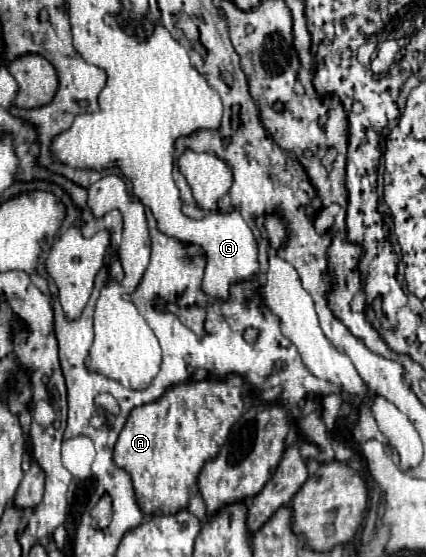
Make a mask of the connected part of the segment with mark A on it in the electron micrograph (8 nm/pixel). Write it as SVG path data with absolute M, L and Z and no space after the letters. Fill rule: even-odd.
M237 375L223 381L187 381L171 387L159 401L131 411L113 449L113 461L131 475L143 515L173 513L187 507L189 495L197 493L197 477L203 465L217 457L229 429L241 417L245 393L245 383Z

